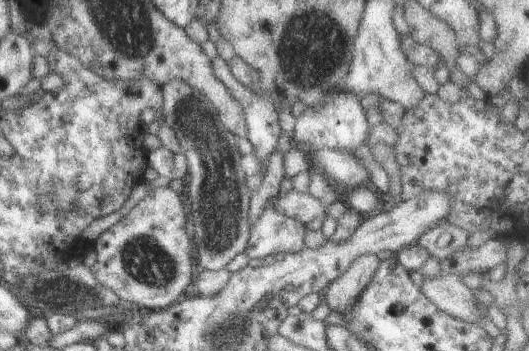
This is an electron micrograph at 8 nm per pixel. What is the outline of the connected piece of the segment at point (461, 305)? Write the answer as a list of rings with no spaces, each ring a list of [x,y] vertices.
[[[437,273],[428,278],[420,293],[434,304],[437,310],[466,322],[476,322],[474,296],[455,275]]]

